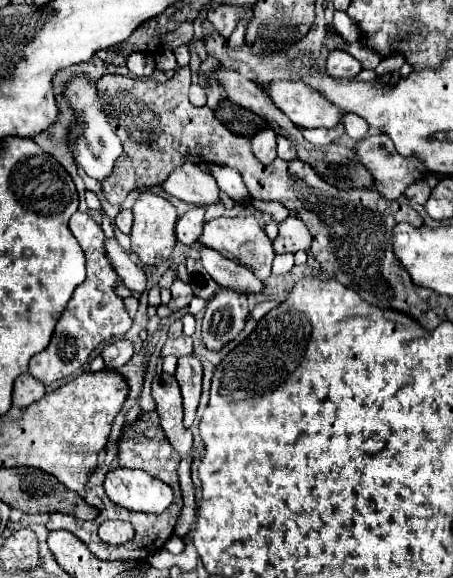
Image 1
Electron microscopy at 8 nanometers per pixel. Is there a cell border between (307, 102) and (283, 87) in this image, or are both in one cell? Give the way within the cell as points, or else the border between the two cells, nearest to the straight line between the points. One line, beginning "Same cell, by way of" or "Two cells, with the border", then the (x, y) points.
Same cell, by way of (299, 88)

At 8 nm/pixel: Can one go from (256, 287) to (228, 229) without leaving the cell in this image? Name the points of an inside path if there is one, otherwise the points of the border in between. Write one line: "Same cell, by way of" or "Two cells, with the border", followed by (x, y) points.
Two cells, with the border (218, 252), (225, 258), (236, 261), (236, 263), (244, 265), (245, 268), (251, 269), (252, 273), (255, 273), (255, 276), (259, 277), (263, 282)

